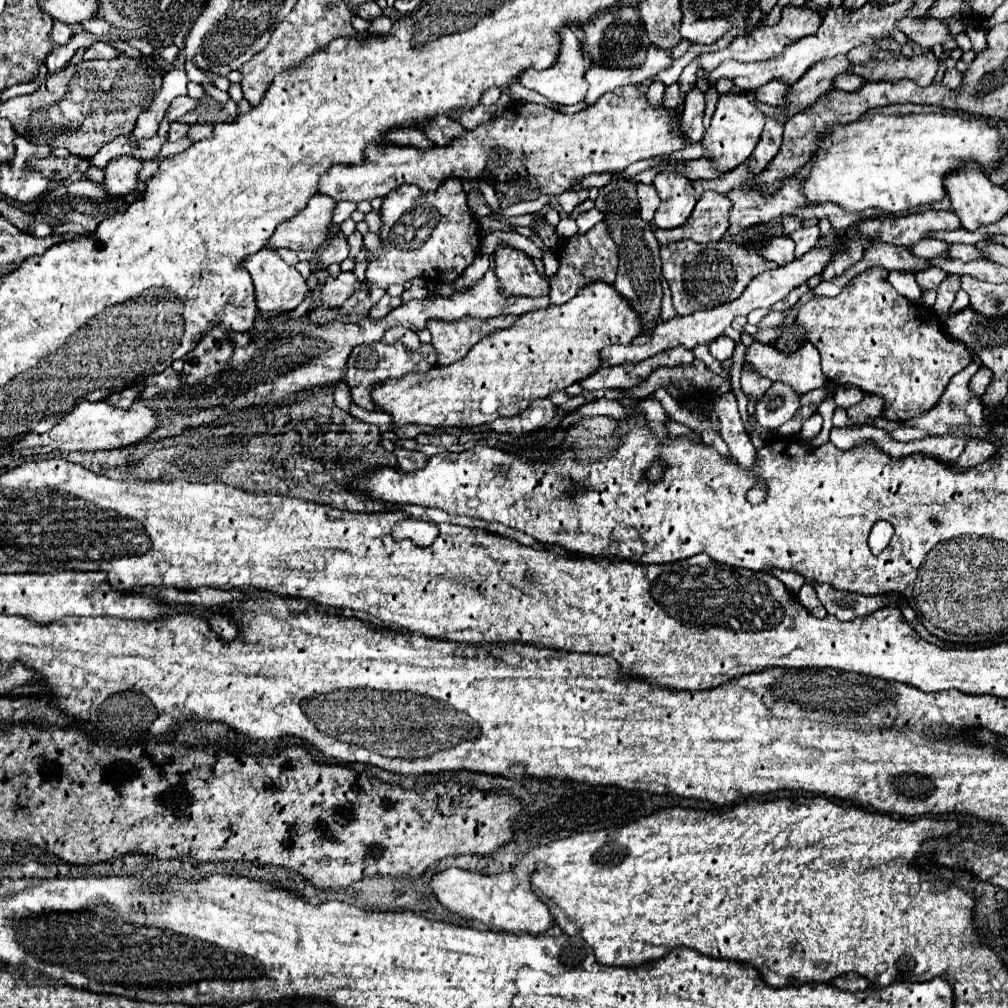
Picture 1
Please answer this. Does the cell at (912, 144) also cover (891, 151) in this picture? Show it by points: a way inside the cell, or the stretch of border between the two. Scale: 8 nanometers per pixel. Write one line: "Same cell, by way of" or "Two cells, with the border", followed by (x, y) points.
Same cell, by way of (898, 138)

